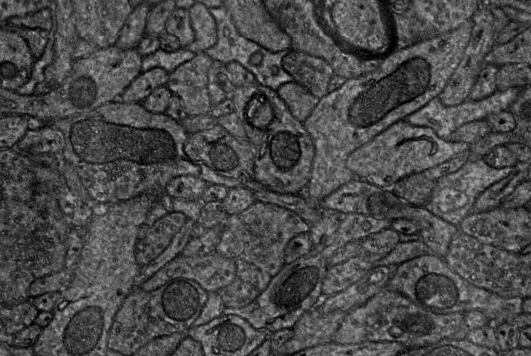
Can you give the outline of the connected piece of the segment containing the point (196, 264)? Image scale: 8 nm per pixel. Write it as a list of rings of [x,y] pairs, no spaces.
[[[213,252],[204,256],[177,256],[157,271],[140,288],[153,291],[174,279],[195,281],[207,293],[216,293],[235,278],[236,264],[232,259]]]

